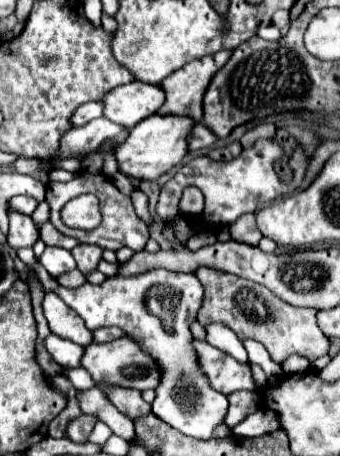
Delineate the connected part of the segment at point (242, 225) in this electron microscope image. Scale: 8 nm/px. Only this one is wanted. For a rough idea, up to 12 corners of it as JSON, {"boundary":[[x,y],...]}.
{"boundary":[[255,215],[239,217],[231,227],[231,239],[257,247],[261,231]]}

